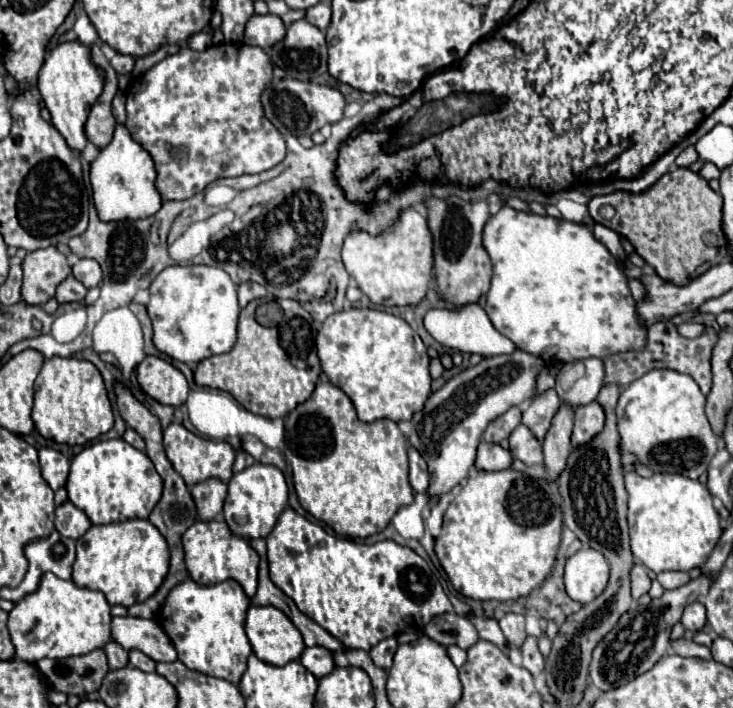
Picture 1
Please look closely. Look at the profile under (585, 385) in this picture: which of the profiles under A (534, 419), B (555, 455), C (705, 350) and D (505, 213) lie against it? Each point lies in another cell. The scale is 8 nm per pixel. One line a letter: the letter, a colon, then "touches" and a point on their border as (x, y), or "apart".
A: touches (557, 394)
B: touches (567, 403)
C: touches (604, 372)
D: touches (583, 359)

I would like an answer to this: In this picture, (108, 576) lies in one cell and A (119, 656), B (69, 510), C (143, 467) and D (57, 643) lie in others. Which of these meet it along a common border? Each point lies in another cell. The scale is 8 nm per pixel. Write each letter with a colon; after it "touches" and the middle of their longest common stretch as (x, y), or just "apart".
A: apart
B: touches (84, 532)
C: touches (120, 520)
D: touches (92, 589)

